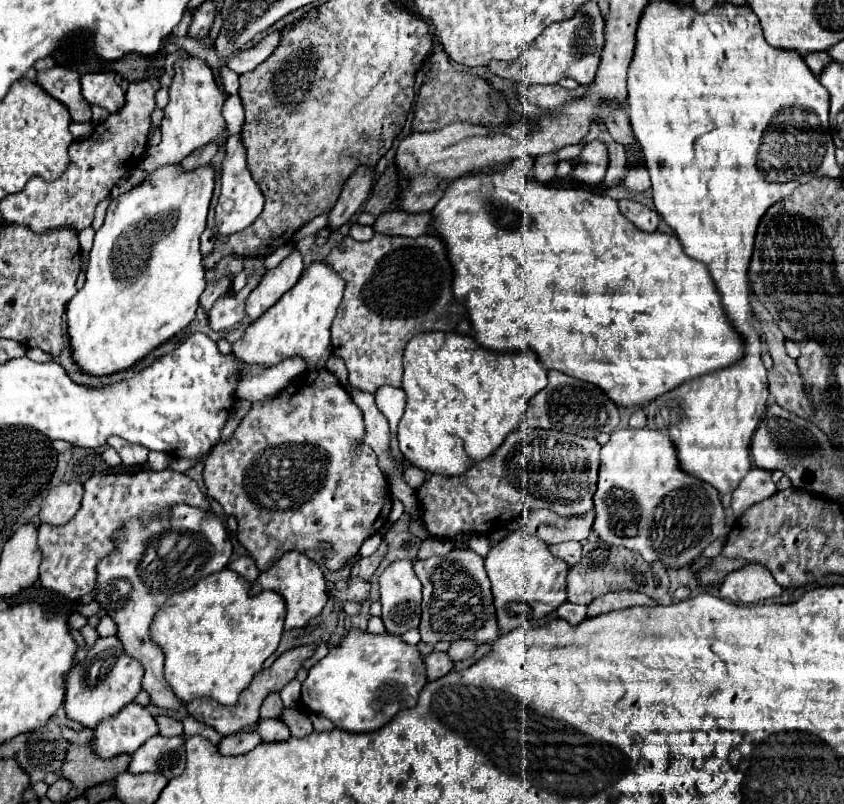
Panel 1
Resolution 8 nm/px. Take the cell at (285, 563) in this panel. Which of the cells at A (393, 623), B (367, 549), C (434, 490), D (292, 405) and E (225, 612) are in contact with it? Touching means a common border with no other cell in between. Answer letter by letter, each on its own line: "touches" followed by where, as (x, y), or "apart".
A: apart
B: apart
C: apart
D: touches (283, 555)
E: touches (276, 593)

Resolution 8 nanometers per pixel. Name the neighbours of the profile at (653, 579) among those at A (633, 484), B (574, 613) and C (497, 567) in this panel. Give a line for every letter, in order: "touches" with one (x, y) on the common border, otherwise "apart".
A: touches (635, 552)
B: touches (576, 603)
C: touches (566, 584)

